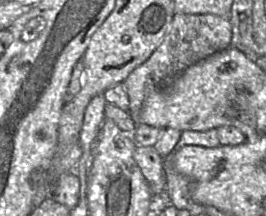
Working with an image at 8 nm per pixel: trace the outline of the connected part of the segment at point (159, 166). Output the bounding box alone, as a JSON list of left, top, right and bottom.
[134,147,166,196]

